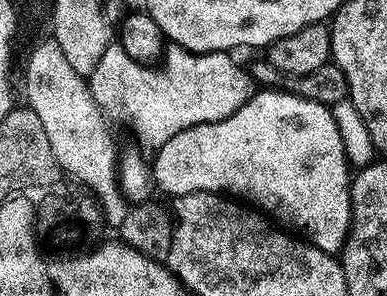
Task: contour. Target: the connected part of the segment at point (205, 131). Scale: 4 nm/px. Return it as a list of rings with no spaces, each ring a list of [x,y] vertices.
[[[289,90],[255,91],[246,104],[228,118],[180,130],[180,134],[160,145],[153,156],[153,183],[157,191],[159,188],[167,192],[167,197],[216,192],[230,198],[241,198],[247,205],[257,206],[267,217],[293,230],[301,239],[315,244],[320,250],[338,254],[346,245],[350,230],[352,165],[344,154],[340,126],[336,126],[336,118],[325,104],[312,102]]]

